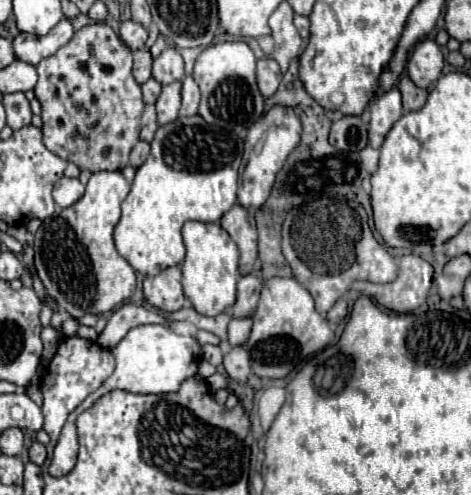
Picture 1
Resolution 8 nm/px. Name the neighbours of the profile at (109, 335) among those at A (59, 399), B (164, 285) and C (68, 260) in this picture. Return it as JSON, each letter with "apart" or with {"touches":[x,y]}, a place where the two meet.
{"A":{"touches":[102,345]},"B":{"touches":[159,311]},"C":{"touches":[119,306]}}

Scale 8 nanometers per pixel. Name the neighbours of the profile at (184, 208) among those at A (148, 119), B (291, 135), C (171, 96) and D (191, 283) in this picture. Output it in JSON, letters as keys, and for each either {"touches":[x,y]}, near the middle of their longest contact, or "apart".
{"A":{"touches":[154,133]},"B":{"touches":[241,168]},"C":{"touches":[170,121]},"D":{"touches":[181,234]}}

